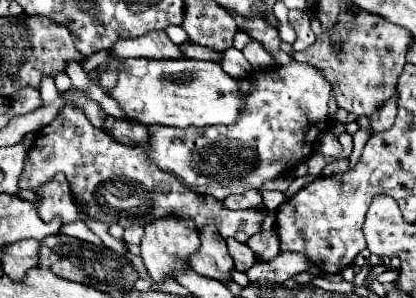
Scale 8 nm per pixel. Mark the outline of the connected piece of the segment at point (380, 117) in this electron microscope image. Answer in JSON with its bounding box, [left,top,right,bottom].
[357,96,397,132]

